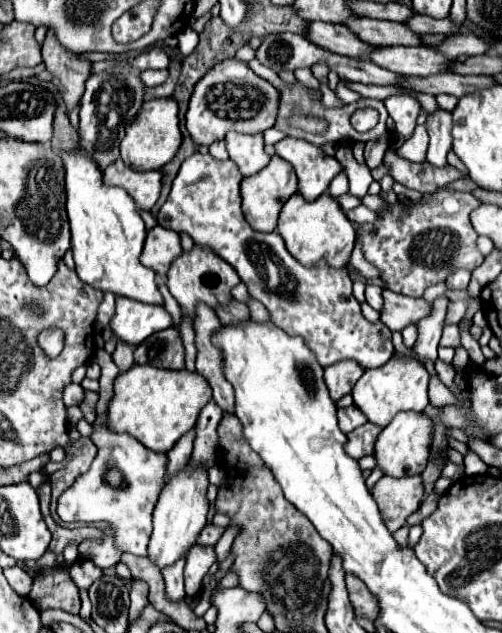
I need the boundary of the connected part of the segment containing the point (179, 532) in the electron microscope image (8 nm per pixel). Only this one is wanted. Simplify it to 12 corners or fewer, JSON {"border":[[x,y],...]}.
{"border":[[185,466],[159,494],[147,558],[185,558],[207,524],[209,480]]}

